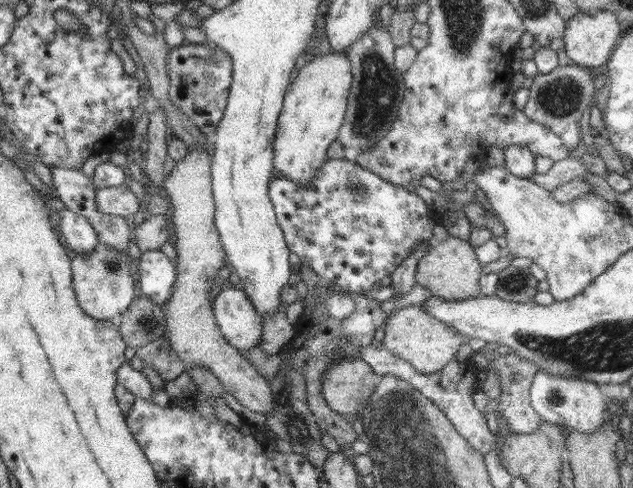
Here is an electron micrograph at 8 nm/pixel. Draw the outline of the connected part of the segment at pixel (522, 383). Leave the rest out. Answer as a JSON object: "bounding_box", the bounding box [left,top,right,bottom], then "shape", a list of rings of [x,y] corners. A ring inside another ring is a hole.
{"bounding_box":[488,352,543,434],"shape":[[[512,352],[507,355],[497,354],[491,362],[489,361],[488,368],[500,376],[501,394],[498,396],[498,402],[495,402],[494,407],[500,408],[498,414],[502,414],[502,418],[506,420],[506,431],[531,434],[543,421],[531,406],[529,398],[532,380],[538,371],[537,366],[531,360],[525,360]]]}

